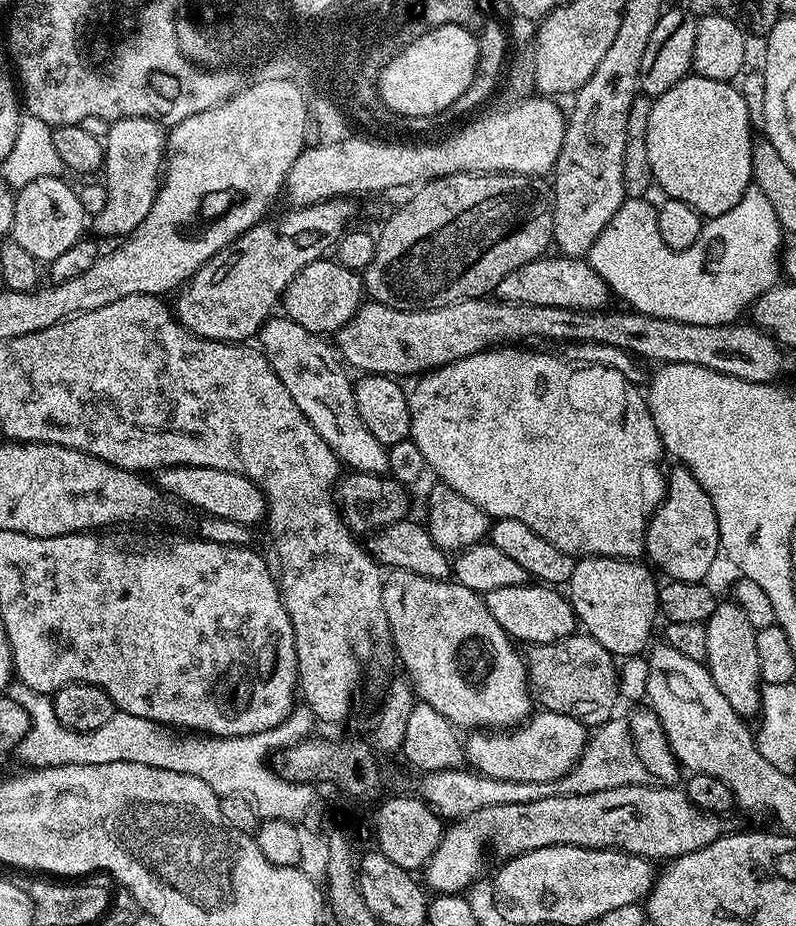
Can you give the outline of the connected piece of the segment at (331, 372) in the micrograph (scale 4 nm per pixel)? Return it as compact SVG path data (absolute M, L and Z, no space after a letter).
M273 314L265 320L258 333L259 340L261 344L259 347L262 349L264 357L270 362L274 374L278 374L282 386L286 386L286 390L290 390L290 398L294 398L298 410L302 410L302 414L306 414L310 426L314 426L314 430L318 430L322 442L326 442L330 446L330 450L334 450L341 465L354 472L387 473L387 447L380 444L378 438L374 438L374 434L370 434L370 430L366 430L366 422L362 422L362 418L358 414L353 377L348 377L349 369L342 363L337 349L329 341L328 345L324 336L316 336L310 330L302 330L302 326L298 326L298 322L288 319L283 314Z

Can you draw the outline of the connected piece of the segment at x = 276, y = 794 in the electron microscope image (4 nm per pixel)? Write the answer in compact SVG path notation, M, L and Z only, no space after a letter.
M13 682L8 685L6 695L18 702L18 706L22 706L28 715L28 733L20 739L14 752L28 760L31 769L142 762L142 766L158 766L158 770L174 770L178 774L202 778L202 782L206 782L206 786L210 786L210 790L214 790L219 797L229 796L231 792L247 796L265 820L303 821L310 802L318 799L317 789L313 785L283 780L280 773L264 761L272 748L283 750L313 735L314 717L307 707L297 707L278 726L262 730L262 734L223 738L207 734L184 734L179 740L176 736L168 736L167 727L146 718L134 718L134 714L119 710L112 715L110 722L98 726L98 730L70 730L58 722L58 714L54 714L49 693L30 690L30 686Z

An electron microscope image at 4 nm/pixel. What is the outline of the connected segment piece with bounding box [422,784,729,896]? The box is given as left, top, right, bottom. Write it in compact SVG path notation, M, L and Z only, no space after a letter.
M650 784L615 786L597 793L578 794L539 799L525 805L492 805L474 810L468 816L453 819L440 836L434 854L422 869L422 880L436 894L455 896L467 893L467 888L484 872L484 847L489 844L500 858L521 856L530 850L542 850L546 846L578 846L579 848L610 848L631 856L645 856L653 862L677 860L691 852L702 850L729 831L723 815L703 812L690 802L687 791L676 786Z

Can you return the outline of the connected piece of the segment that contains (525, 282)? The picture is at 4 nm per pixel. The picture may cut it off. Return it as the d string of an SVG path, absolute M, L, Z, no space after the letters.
M545 254L539 260L526 262L526 266L518 266L518 270L510 270L510 274L498 282L495 295L511 304L558 306L579 312L599 312L609 307L610 289L608 283L590 267L587 259Z

